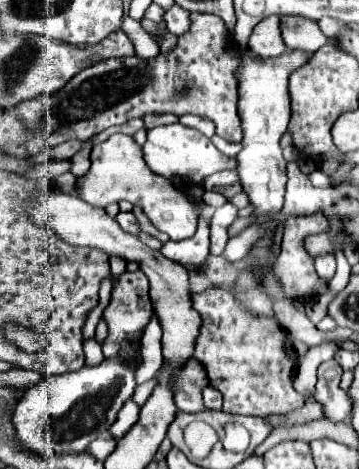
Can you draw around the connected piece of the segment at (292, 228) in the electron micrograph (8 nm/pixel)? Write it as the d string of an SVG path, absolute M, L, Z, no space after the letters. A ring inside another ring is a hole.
M311 215L311 217L289 217L285 223L285 235L283 235L283 243L281 243L281 255L277 259L275 265L275 273L283 283L285 295L291 299L301 299L301 297L315 297L319 293L323 293L327 289L327 285L323 285L317 279L315 267L311 257L305 253L303 249L303 237L311 235L311 233L321 233L327 231L327 219L321 215Z

